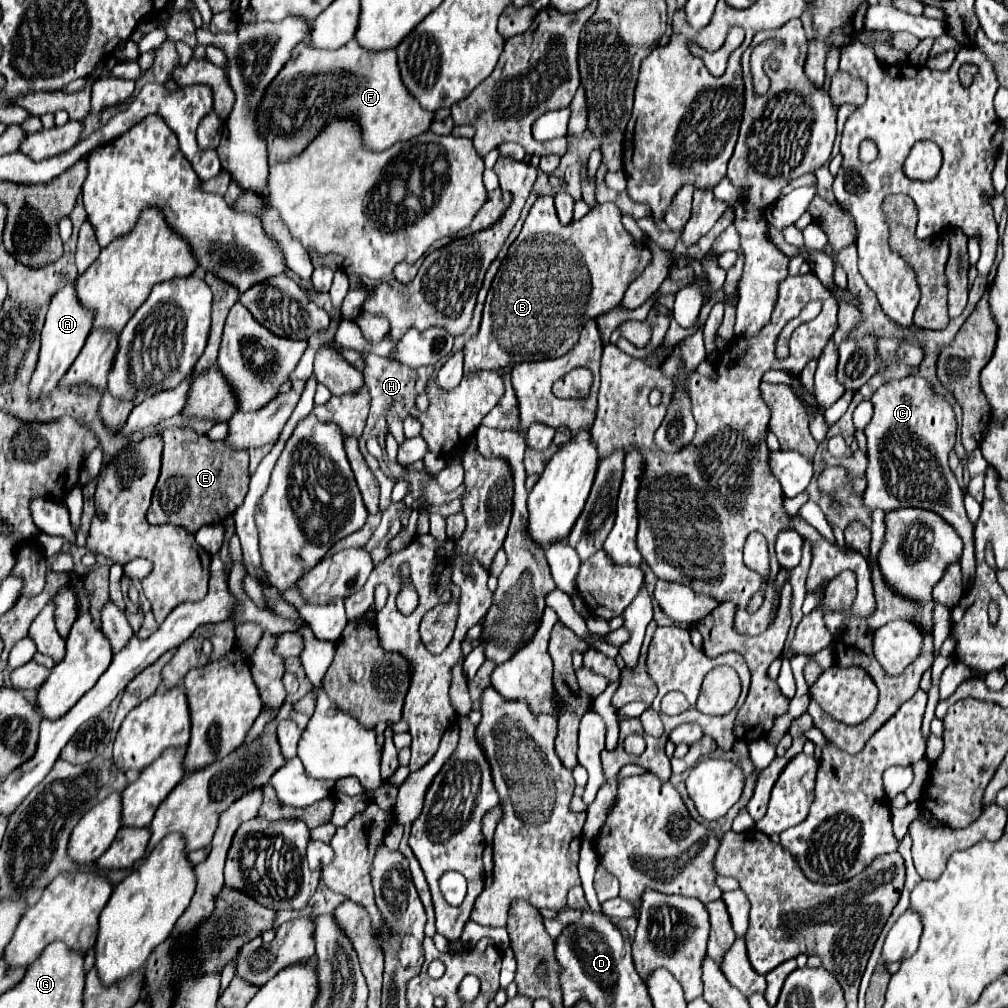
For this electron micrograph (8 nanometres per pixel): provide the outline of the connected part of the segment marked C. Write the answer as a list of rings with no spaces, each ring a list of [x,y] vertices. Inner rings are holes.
[[[907,375],[899,381],[891,381],[881,385],[875,395],[871,397],[873,407],[875,407],[875,415],[871,419],[871,423],[865,427],[865,435],[867,435],[867,487],[865,487],[865,499],[861,497],[861,501],[865,503],[865,507],[869,511],[873,509],[883,509],[883,511],[893,511],[899,507],[921,507],[921,509],[931,509],[935,513],[939,513],[943,519],[947,519],[947,523],[951,523],[957,533],[961,535],[965,549],[963,549],[963,557],[961,557],[961,569],[963,569],[963,585],[965,589],[971,587],[973,577],[975,577],[975,553],[973,553],[973,525],[967,519],[965,507],[963,507],[963,491],[961,487],[957,487],[957,479],[953,475],[953,471],[949,469],[947,457],[953,451],[955,445],[955,433],[957,433],[957,423],[951,411],[951,405],[937,397],[931,389],[931,385],[917,375]]]

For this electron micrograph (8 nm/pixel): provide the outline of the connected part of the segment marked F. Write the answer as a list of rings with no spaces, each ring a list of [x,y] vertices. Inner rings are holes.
[[[355,39],[335,51],[313,49],[299,43],[291,59],[283,65],[283,71],[279,71],[271,87],[267,87],[255,117],[259,137],[263,137],[269,147],[269,165],[289,161],[303,153],[311,139],[335,119],[355,121],[361,129],[363,147],[369,151],[383,151],[397,141],[407,141],[425,133],[433,121],[433,113],[423,111],[403,87],[395,49],[365,51]],[[335,69],[345,69],[341,83],[335,77],[329,79],[329,73],[335,73]]]

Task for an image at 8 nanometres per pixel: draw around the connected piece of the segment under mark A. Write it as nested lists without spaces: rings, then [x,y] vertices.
[[[73,285],[63,287],[49,305],[47,311],[47,319],[41,331],[41,349],[39,349],[39,359],[37,359],[37,367],[33,371],[31,383],[29,383],[29,399],[31,401],[39,401],[45,399],[59,383],[59,379],[67,373],[67,369],[71,367],[71,363],[77,359],[89,331],[91,331],[91,311],[83,309],[75,297],[75,289]]]

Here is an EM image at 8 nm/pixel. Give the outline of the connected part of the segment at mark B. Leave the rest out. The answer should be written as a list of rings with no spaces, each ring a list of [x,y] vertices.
[[[539,197],[493,279],[479,333],[465,343],[465,375],[565,355],[577,343],[587,319],[621,303],[627,287],[643,273],[651,257],[649,247],[635,241],[623,227],[617,205],[597,205],[583,219],[561,225],[553,197]]]

